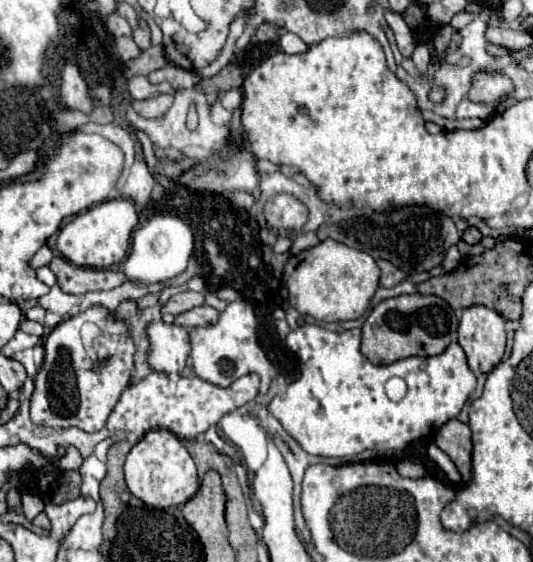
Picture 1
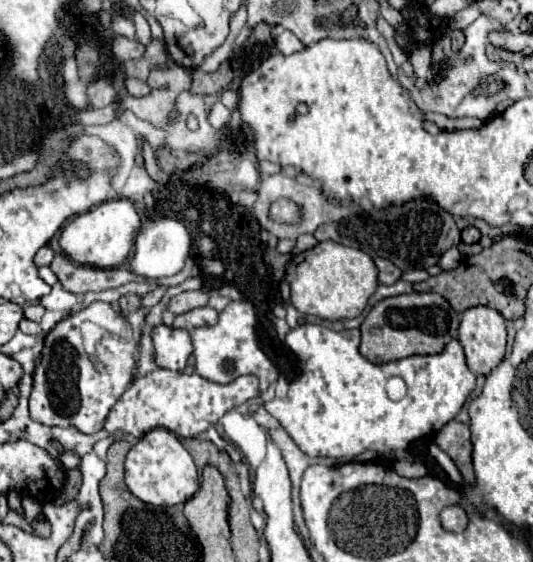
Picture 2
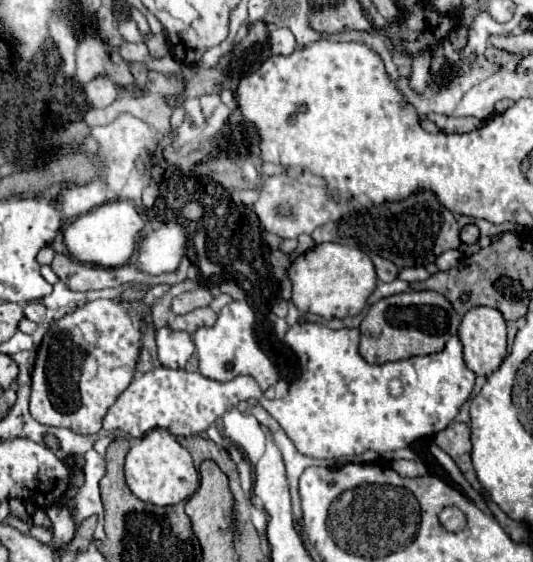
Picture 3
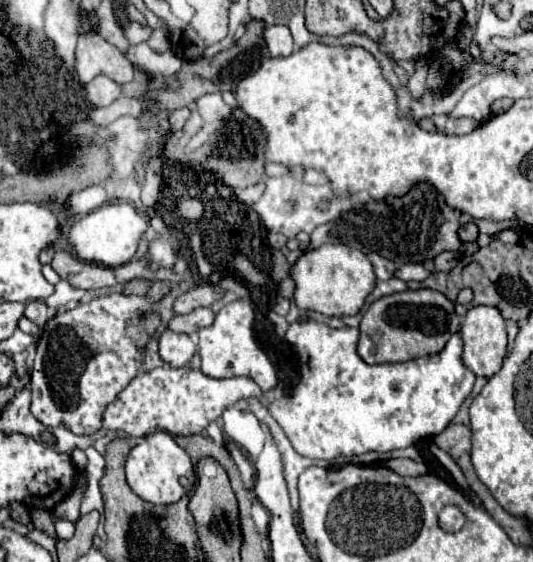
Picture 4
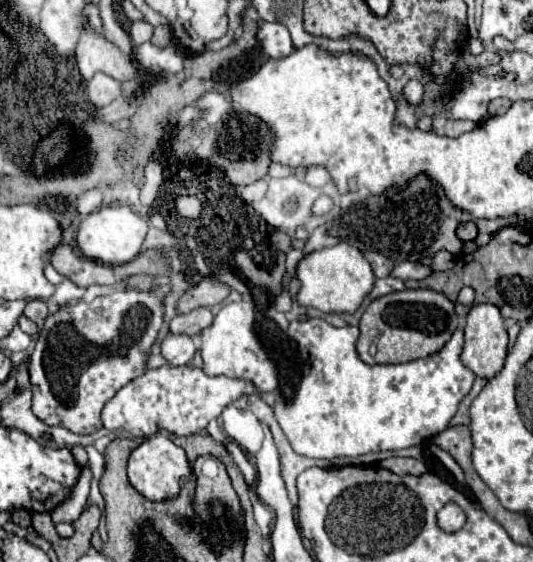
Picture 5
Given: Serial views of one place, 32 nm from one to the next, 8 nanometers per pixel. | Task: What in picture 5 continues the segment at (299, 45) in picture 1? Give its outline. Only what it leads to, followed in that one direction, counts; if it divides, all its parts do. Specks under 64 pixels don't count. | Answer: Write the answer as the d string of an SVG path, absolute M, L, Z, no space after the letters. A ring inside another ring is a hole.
M256 18L258 22L258 32L256 32L256 40L260 42L264 54L268 58L284 58L288 56L294 46L292 46L292 40L290 40L290 32L278 24L278 22L266 22L262 18Z

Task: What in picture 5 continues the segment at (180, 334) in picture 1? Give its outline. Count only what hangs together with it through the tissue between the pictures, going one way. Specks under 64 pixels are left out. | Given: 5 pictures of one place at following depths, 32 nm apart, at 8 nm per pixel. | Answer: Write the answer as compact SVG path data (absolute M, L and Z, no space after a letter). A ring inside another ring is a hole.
M168 334L162 340L162 356L172 364L172 366L182 366L190 364L196 352L196 344L192 342L190 336L176 336Z

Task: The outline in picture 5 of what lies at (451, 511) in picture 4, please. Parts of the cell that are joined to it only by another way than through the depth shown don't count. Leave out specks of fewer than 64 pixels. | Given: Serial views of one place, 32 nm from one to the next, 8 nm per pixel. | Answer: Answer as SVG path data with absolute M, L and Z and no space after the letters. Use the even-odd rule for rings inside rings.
M442 508L438 512L438 526L444 532L458 532L464 526L464 522L466 522L466 518L458 518L456 508Z

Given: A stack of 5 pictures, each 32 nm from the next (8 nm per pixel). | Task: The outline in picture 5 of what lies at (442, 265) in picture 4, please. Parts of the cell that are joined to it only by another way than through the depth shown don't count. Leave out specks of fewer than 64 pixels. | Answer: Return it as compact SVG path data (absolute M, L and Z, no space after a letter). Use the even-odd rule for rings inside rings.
M436 252L432 258L432 270L448 270L454 266L454 256L450 252Z

